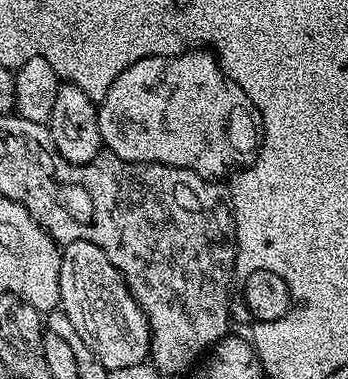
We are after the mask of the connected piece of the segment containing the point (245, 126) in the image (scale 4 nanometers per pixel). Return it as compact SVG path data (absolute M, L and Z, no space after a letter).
M202 48L172 55L153 54L150 58L136 60L136 64L116 76L112 88L108 88L102 97L98 106L98 123L103 147L117 158L184 166L201 178L211 180L225 179L231 172L249 166L260 145L260 119L252 100L240 84L223 72L213 53Z

